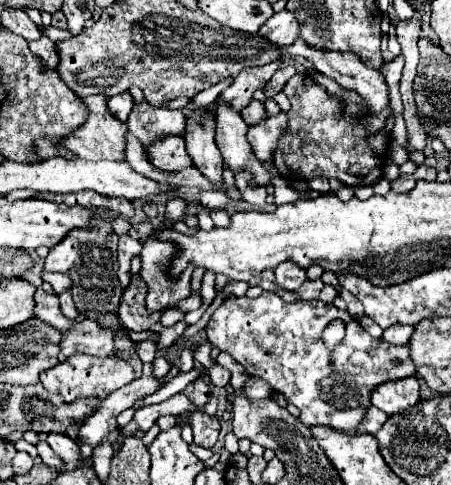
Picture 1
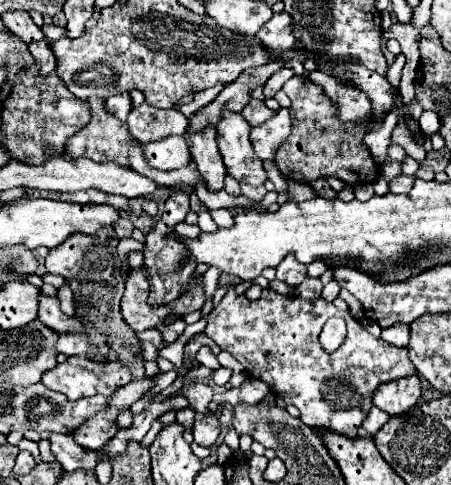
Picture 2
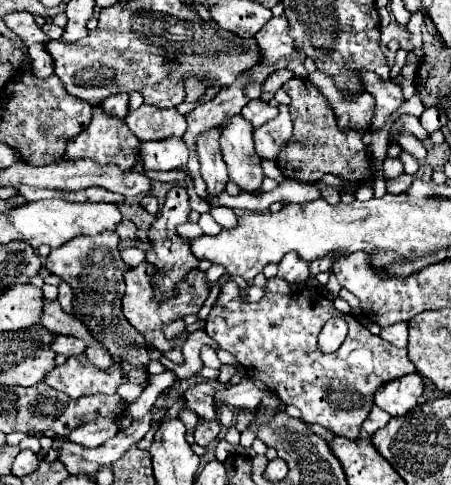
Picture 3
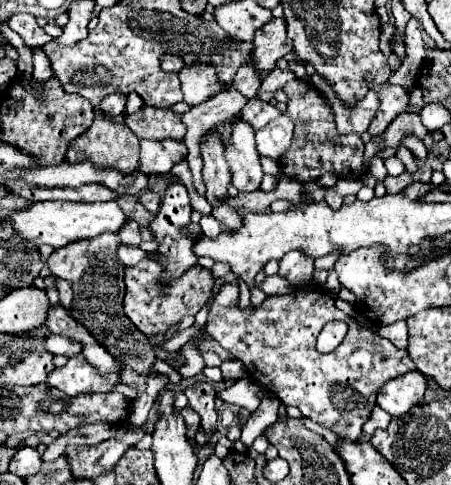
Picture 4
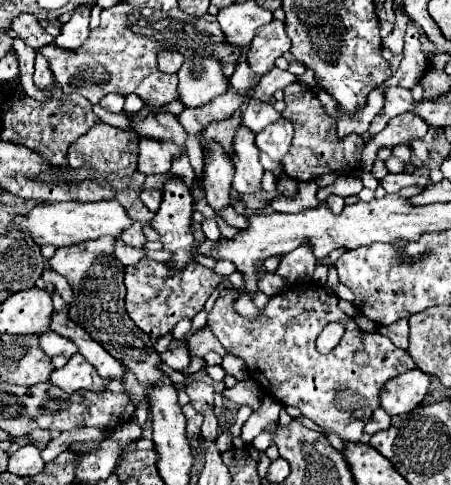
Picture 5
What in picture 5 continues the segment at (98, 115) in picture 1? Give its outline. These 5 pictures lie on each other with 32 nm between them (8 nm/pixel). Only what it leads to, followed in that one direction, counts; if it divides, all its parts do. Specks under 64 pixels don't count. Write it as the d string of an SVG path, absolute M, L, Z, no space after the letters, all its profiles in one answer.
M98 120L96 126L72 142L68 148L68 164L72 168L89 165L96 168L96 172L120 172L120 176L130 176L138 166L138 134L134 130L122 130Z

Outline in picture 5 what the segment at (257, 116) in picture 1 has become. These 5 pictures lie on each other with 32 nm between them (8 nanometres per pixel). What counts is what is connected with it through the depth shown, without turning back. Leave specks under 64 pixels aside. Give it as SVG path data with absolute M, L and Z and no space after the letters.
M250 98L246 102L246 106L242 108L242 122L248 124L248 128L252 128L252 132L256 134L256 132L264 130L268 124L272 124L274 120L280 118L280 112L276 116L272 112L276 112L272 104Z

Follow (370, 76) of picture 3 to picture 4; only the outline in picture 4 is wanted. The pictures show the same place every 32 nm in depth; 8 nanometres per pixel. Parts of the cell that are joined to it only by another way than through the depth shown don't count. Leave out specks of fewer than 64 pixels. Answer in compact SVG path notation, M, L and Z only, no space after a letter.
M368 74L366 76L366 82L368 82L368 88L378 92L378 98L380 98L380 106L376 110L376 116L368 128L368 132L372 136L380 134L398 114L402 114L406 110L406 104L408 104L408 94L402 86L392 86L392 84L376 84L374 82L374 76Z

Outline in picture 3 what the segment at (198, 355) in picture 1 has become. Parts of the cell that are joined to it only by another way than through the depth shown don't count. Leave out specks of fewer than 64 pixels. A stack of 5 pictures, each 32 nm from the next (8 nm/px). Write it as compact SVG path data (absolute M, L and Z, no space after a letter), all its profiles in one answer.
M204 346L200 350L200 358L202 358L204 366L210 366L210 368L220 368L222 366L220 360L218 360L218 356L216 356L216 352L212 348L208 348L208 346Z

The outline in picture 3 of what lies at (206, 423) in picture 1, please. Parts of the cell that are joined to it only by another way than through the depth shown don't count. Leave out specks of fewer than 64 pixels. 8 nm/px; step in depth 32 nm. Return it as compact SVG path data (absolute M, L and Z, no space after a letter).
M198 420L196 430L194 430L194 440L196 440L196 444L206 448L206 446L210 446L216 440L218 434L220 434L220 424L216 420L212 420L212 422Z

